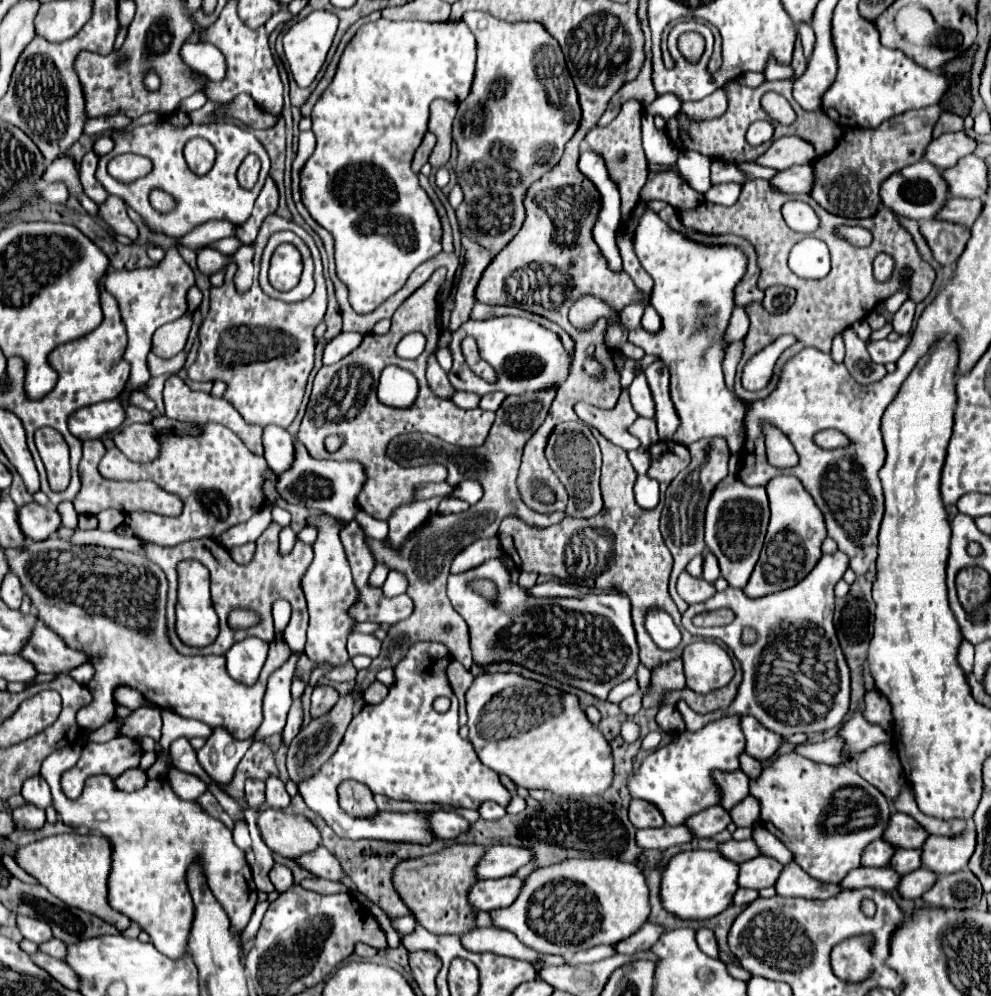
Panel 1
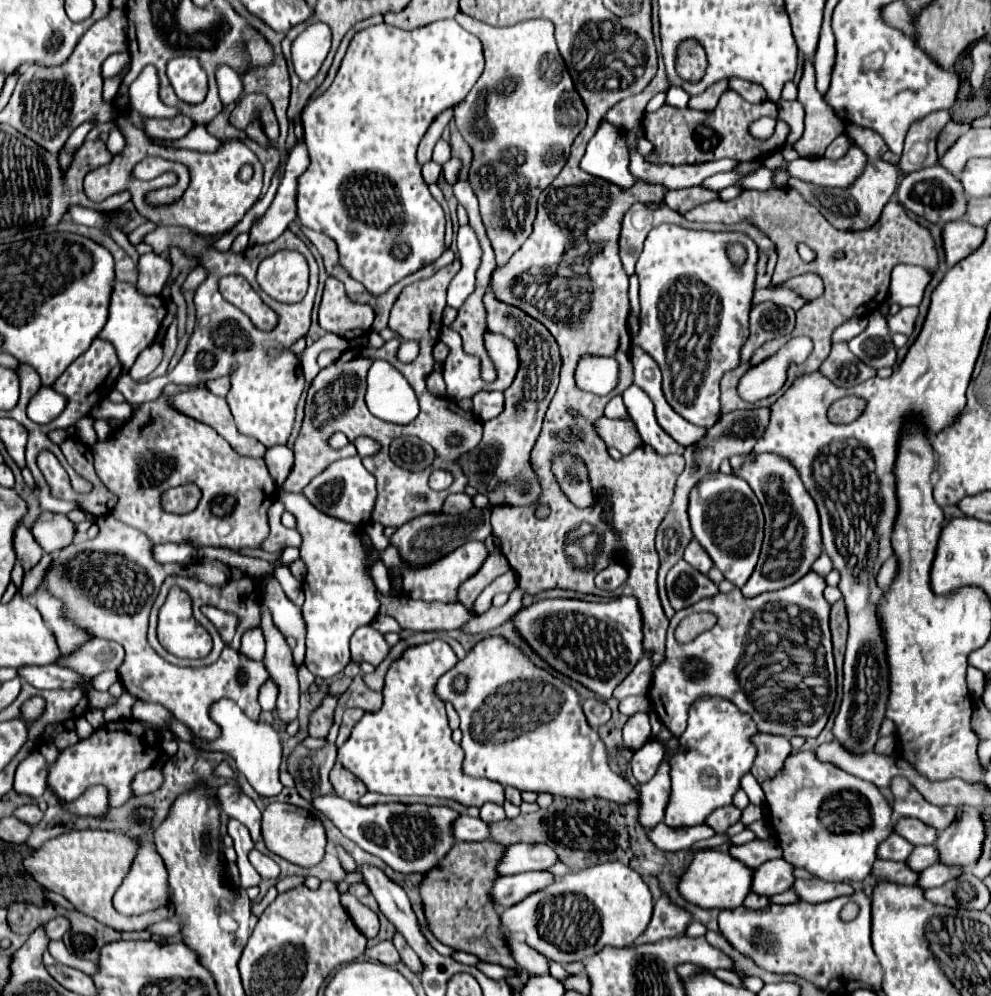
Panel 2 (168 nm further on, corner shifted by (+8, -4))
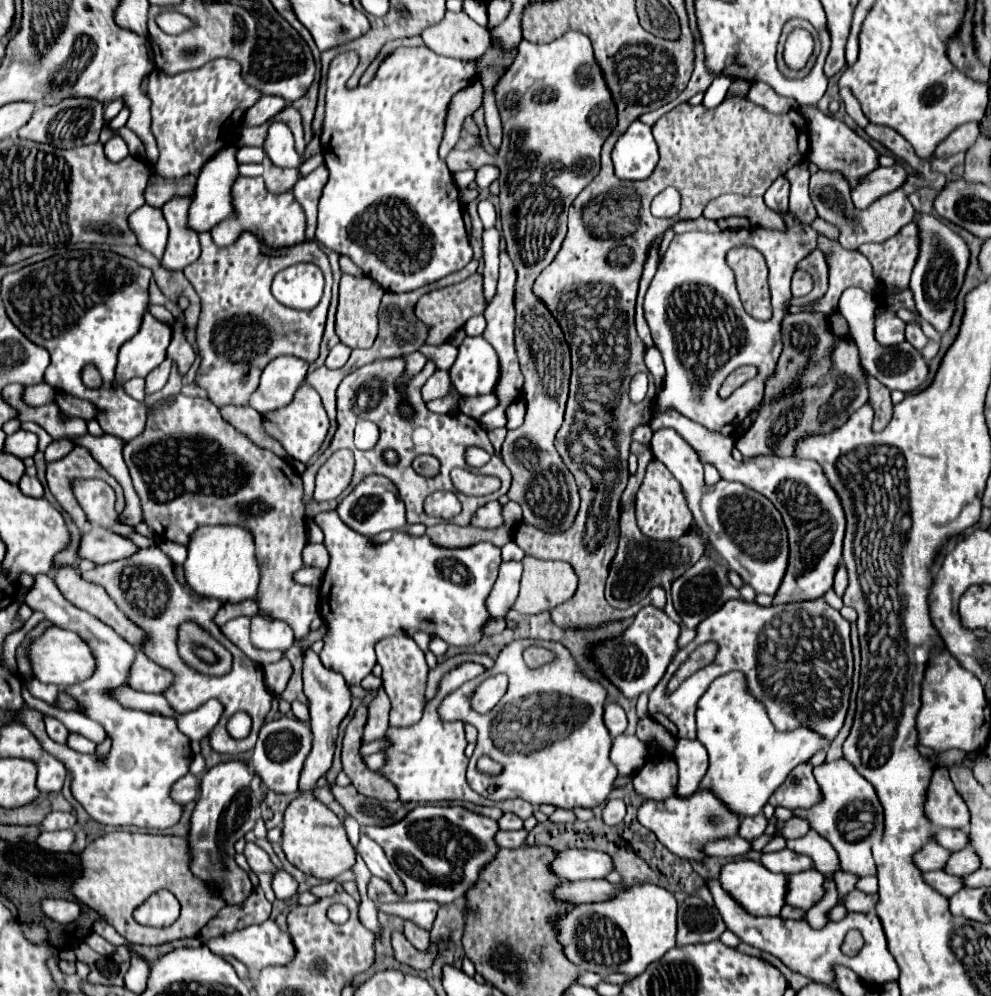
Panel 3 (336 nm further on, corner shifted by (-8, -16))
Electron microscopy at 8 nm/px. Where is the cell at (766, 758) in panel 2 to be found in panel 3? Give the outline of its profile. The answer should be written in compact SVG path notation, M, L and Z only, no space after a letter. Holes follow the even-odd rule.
M800 764L796 766L788 780L770 796L772 806L782 806L790 810L798 808L812 808L822 800L822 790L812 774L812 764Z

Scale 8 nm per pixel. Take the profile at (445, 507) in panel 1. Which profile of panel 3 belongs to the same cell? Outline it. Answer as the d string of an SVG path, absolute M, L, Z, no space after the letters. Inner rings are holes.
M488 502L486 506L476 510L476 516L472 516L472 526L498 528L502 524L504 524L504 518L502 518L502 504L500 502Z

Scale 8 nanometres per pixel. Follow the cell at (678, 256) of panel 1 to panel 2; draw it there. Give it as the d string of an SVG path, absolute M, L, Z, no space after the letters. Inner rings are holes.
M660 224L656 228L650 230L650 234L646 236L644 242L644 250L636 262L636 276L640 280L640 306L642 306L642 314L640 314L640 330L638 334L632 338L634 346L640 346L644 352L648 352L660 366L662 370L662 390L664 396L668 400L668 404L674 408L674 412L678 412L682 418L686 418L688 422L702 426L702 428L712 428L718 418L720 418L720 380L724 376L724 372L736 368L740 364L740 348L744 344L744 340L748 338L748 312L750 312L750 300L752 300L752 292L754 292L754 276L756 276L756 260L758 260L758 248L756 244L740 232L706 232L706 230L688 230L688 228L680 228L674 224ZM728 244L742 244L746 248L746 260L744 264L738 268L730 256L728 256Z

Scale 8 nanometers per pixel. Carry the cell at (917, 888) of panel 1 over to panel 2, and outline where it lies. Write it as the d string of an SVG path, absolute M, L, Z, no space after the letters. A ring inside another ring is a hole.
M932 864L932 866L928 866L924 872L920 872L920 876L918 876L918 880L916 880L916 886L922 888L922 890L928 890L928 888L940 886L940 884L956 878L958 874L960 874L960 868L958 868L958 866Z

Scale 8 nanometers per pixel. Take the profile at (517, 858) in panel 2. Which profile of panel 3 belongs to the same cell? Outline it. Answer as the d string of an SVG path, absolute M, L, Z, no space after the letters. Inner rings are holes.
M580 848L558 852L552 868L560 880L574 882L584 878L606 878L614 870L614 862L606 852Z

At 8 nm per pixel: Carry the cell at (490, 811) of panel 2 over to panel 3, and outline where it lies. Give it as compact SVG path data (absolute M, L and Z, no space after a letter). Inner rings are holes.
M504 814L504 816L498 820L498 824L500 824L500 830L520 830L524 822L522 822L518 816Z

